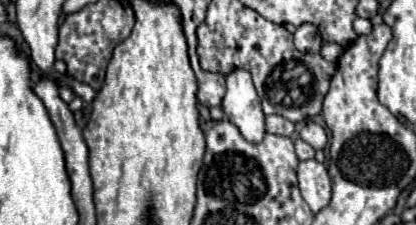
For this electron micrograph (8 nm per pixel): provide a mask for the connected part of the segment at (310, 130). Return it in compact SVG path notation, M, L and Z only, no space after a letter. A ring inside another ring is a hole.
M307 121L307 125L301 131L301 139L307 141L313 149L323 149L327 145L327 133L325 133L325 129L321 125L313 123L313 121Z

